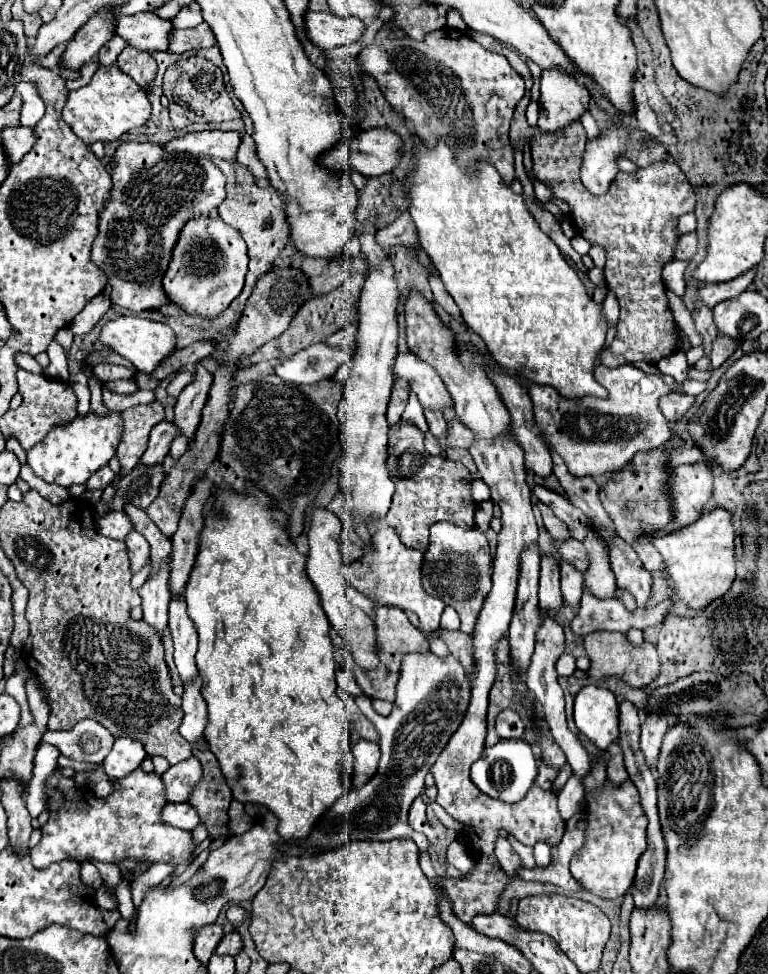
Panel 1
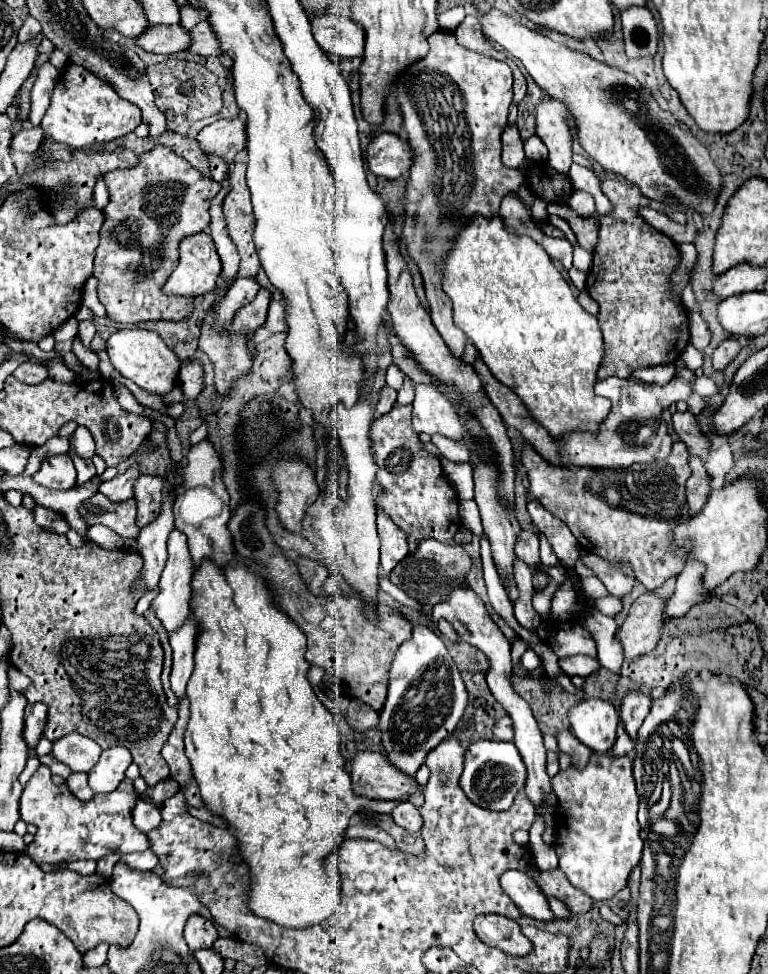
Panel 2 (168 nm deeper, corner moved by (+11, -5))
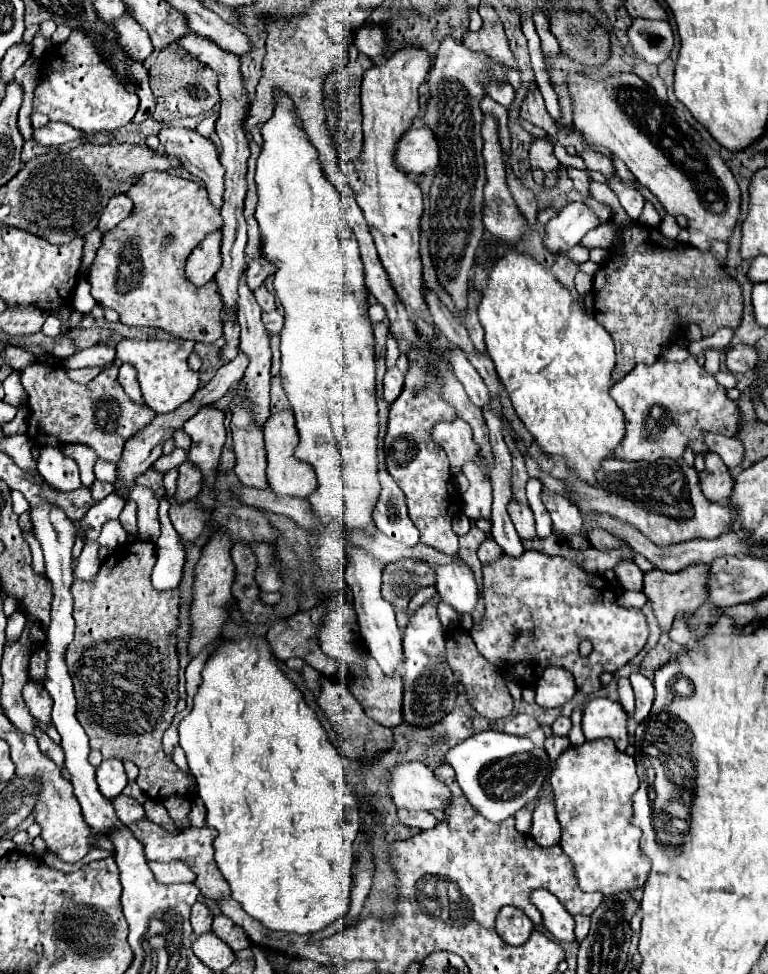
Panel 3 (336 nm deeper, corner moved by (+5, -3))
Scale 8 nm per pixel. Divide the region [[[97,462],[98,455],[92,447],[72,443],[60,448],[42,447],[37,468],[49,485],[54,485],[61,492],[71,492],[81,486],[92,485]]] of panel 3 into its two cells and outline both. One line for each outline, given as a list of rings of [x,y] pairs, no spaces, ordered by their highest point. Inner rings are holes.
[[[81,443],[63,445],[59,448],[65,457],[70,457],[76,461],[82,486],[89,487],[95,481],[94,467],[98,462],[98,455],[92,447]]]
[[[42,447],[37,468],[43,479],[58,491],[71,492],[82,486],[76,461],[65,457],[58,447]]]

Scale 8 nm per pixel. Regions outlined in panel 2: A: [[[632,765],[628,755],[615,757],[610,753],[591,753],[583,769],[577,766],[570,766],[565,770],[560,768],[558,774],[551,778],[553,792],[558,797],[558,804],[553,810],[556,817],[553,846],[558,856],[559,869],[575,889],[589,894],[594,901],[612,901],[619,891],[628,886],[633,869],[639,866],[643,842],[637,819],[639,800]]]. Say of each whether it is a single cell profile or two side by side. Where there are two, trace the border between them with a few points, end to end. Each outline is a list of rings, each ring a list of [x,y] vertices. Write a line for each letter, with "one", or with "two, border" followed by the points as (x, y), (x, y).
A: one

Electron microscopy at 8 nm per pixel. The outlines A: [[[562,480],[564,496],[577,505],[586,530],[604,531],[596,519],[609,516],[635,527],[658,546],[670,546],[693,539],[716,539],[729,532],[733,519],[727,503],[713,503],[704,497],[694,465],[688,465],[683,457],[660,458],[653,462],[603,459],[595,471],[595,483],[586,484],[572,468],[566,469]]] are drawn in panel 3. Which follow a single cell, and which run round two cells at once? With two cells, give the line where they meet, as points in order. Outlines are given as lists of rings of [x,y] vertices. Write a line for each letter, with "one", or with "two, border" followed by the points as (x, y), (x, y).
A: one

